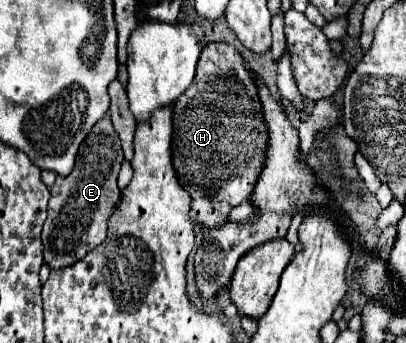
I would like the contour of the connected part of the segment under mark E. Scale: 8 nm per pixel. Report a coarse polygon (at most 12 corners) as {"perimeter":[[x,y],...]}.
{"perimeter":[[102,118],[50,188],[44,262],[72,266],[106,238],[120,138]]}

